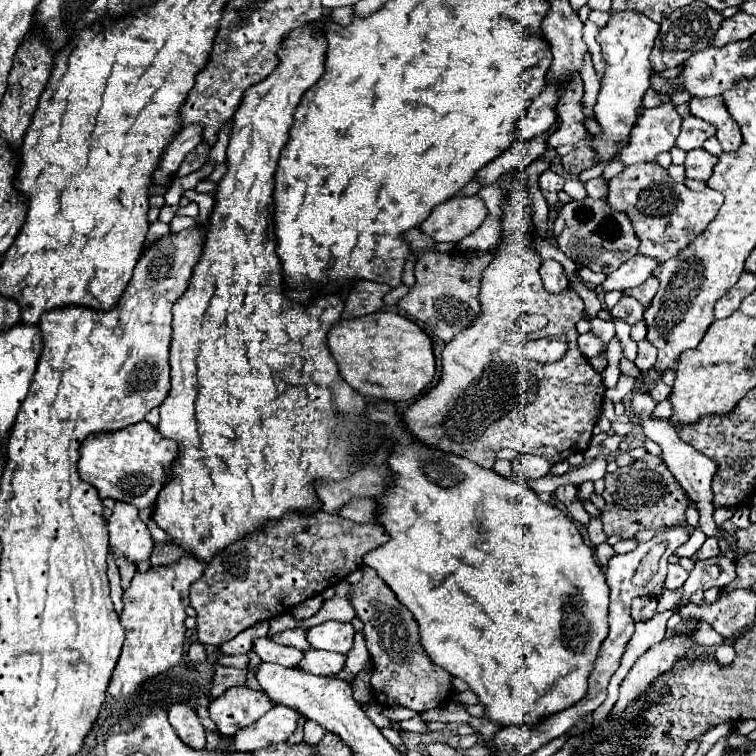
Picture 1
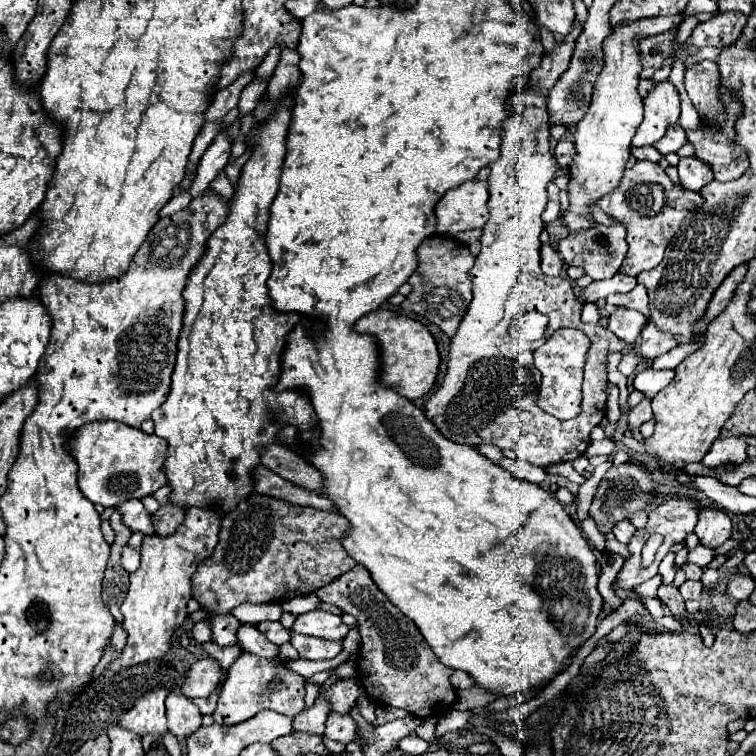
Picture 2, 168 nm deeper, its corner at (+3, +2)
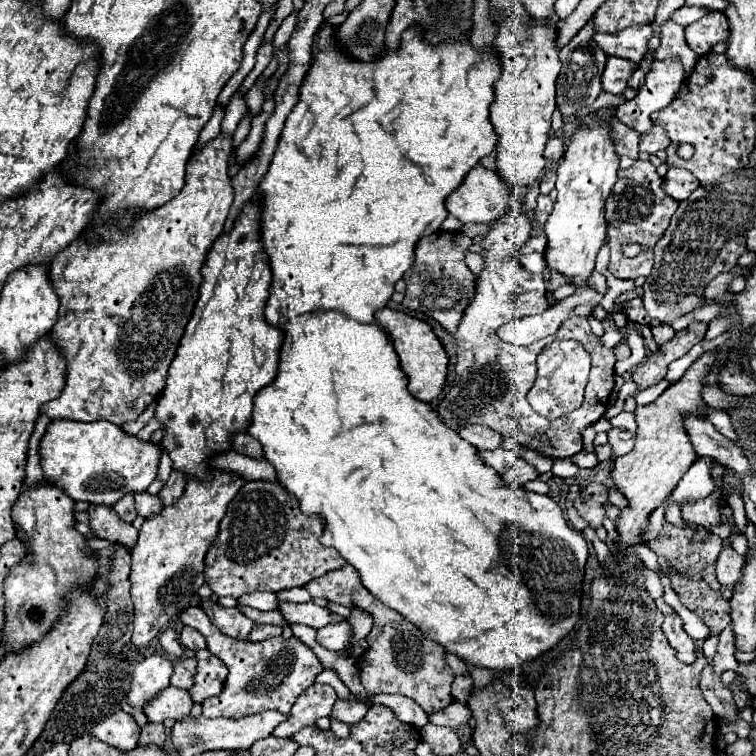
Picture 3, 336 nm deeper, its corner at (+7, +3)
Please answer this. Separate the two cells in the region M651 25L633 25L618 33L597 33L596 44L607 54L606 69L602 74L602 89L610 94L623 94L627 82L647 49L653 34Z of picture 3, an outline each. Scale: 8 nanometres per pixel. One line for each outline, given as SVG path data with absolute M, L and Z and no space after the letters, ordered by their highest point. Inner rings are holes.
M633 25L618 33L597 33L593 39L607 56L620 56L639 63L645 57L652 32L651 25Z
M607 56L606 69L602 74L602 89L610 94L623 94L627 82L636 71L638 63L620 56Z

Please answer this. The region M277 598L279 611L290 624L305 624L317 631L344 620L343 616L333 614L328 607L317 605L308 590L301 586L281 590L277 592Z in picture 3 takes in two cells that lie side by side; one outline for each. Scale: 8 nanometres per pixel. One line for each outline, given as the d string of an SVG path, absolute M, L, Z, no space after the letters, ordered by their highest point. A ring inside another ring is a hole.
M297 586L296 588L289 588L288 590L281 590L277 592L277 598L279 603L290 603L290 604L302 604L305 602L311 602L314 599L310 596L308 590L304 587Z
M314 600L302 604L279 603L279 611L290 624L305 624L316 631L344 620L343 616L333 614L328 607L323 608Z

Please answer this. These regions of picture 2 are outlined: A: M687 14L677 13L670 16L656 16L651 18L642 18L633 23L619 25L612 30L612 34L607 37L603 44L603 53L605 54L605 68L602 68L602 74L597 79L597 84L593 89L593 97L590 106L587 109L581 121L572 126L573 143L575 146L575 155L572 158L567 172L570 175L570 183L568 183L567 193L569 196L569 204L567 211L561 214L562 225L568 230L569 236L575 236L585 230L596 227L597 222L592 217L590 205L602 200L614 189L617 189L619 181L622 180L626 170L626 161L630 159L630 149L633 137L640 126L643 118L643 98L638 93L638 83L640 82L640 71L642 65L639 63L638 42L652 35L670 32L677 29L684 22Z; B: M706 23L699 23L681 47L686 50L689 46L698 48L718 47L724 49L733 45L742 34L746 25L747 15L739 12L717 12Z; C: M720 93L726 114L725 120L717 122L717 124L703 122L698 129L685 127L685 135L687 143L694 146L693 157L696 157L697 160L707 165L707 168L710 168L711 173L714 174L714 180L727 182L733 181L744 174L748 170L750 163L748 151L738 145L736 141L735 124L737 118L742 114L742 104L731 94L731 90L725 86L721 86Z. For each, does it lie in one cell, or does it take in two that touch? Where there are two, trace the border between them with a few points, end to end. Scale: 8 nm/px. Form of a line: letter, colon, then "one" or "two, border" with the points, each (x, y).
A: one
B: one
C: one

